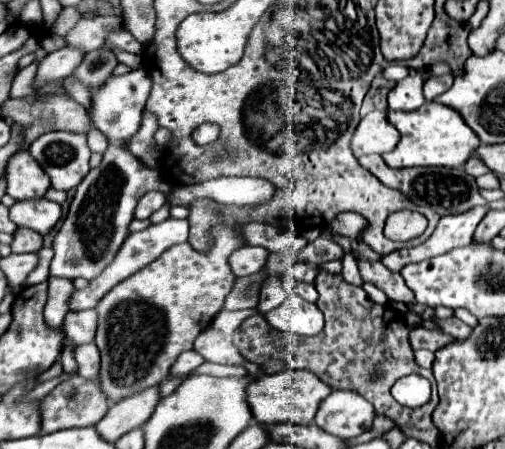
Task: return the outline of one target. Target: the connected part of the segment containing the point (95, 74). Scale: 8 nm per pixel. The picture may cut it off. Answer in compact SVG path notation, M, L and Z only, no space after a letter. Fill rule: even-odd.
M93 50L85 56L85 60L81 62L81 66L77 68L77 72L73 72L73 76L79 78L79 82L83 82L89 88L99 86L117 66L117 58L113 52L109 50Z

